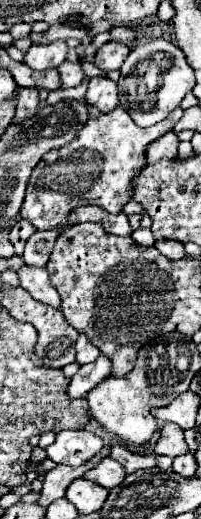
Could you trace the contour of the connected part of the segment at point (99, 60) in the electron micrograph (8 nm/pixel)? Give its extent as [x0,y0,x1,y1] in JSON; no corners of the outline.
[95,43,131,71]

